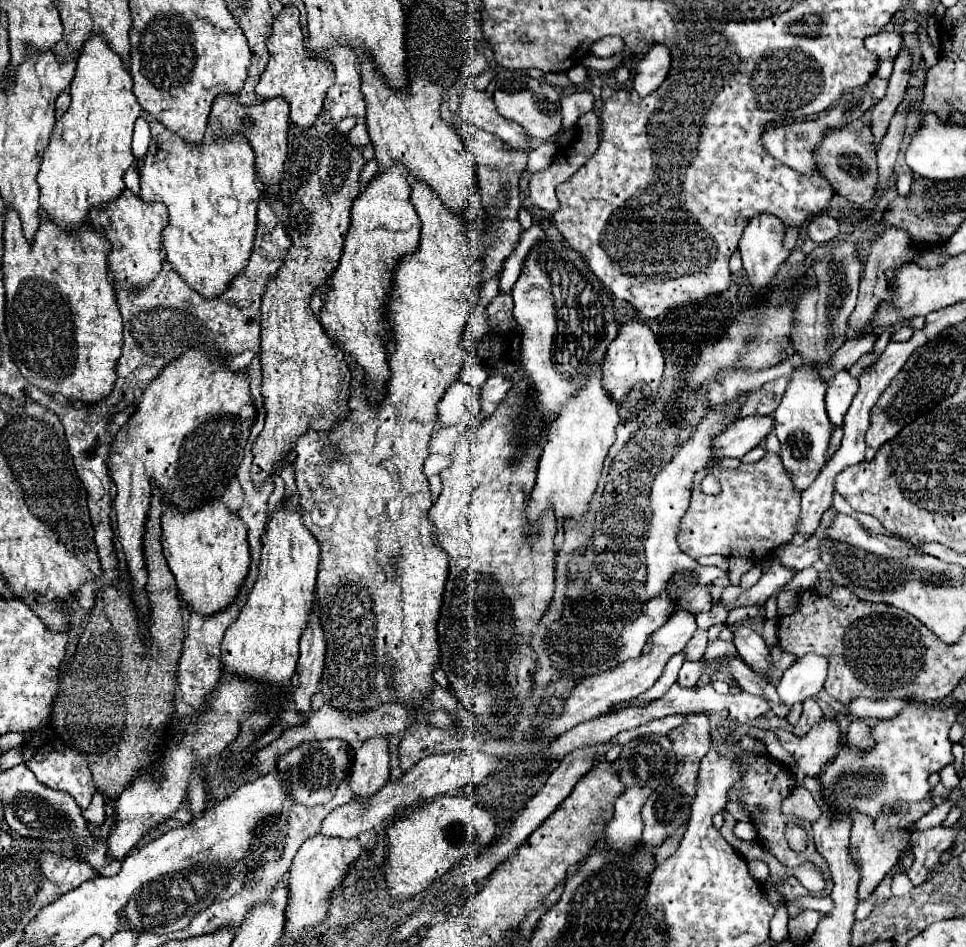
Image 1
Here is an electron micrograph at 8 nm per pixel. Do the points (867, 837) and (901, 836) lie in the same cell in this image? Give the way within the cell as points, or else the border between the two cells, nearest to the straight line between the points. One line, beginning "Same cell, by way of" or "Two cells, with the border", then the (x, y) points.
Same cell, by way of (884, 848)

